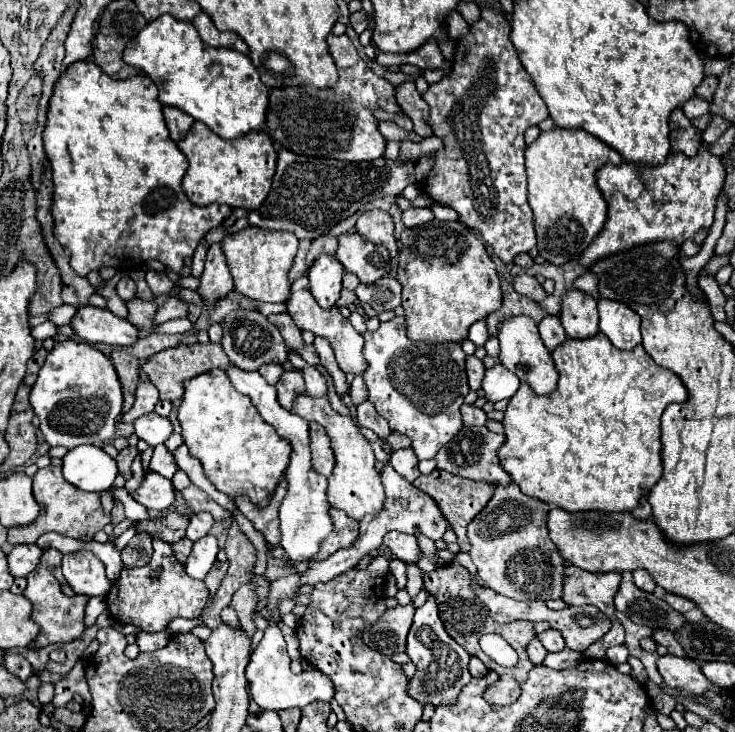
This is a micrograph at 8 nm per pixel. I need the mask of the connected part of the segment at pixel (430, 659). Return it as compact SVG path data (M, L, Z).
M435 596L415 610L415 618L407 638L407 656L417 666L415 676L409 680L409 696L417 698L417 702L433 704L433 706L451 706L457 700L457 694L463 686L469 684L469 654L445 632L443 622L439 620Z

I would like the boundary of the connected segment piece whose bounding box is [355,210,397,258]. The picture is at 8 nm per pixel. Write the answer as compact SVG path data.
M365 210L357 224L355 230L365 236L367 240L371 240L373 244L383 244L389 248L389 256L395 258L397 256L397 242L393 236L393 220L387 212L383 210Z

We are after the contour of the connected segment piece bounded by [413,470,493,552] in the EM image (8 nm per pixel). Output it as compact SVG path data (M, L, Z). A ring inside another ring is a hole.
M433 470L429 476L419 476L413 484L419 490L425 490L425 494L429 494L437 502L437 506L441 506L441 512L445 514L449 526L457 534L457 544L459 544L461 552L468 552L467 524L479 514L481 508L487 506L487 502L493 496L493 486L487 484L487 482L473 482L473 480L467 480L467 478L459 478L459 476L441 472L441 470Z

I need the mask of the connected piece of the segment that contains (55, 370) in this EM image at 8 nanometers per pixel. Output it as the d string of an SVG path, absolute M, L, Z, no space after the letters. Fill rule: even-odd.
M65 340L57 342L47 354L37 382L31 388L29 402L41 420L39 430L45 440L51 446L65 446L71 450L81 444L103 446L103 442L113 438L115 422L123 406L123 394L117 372L103 352L85 342Z

